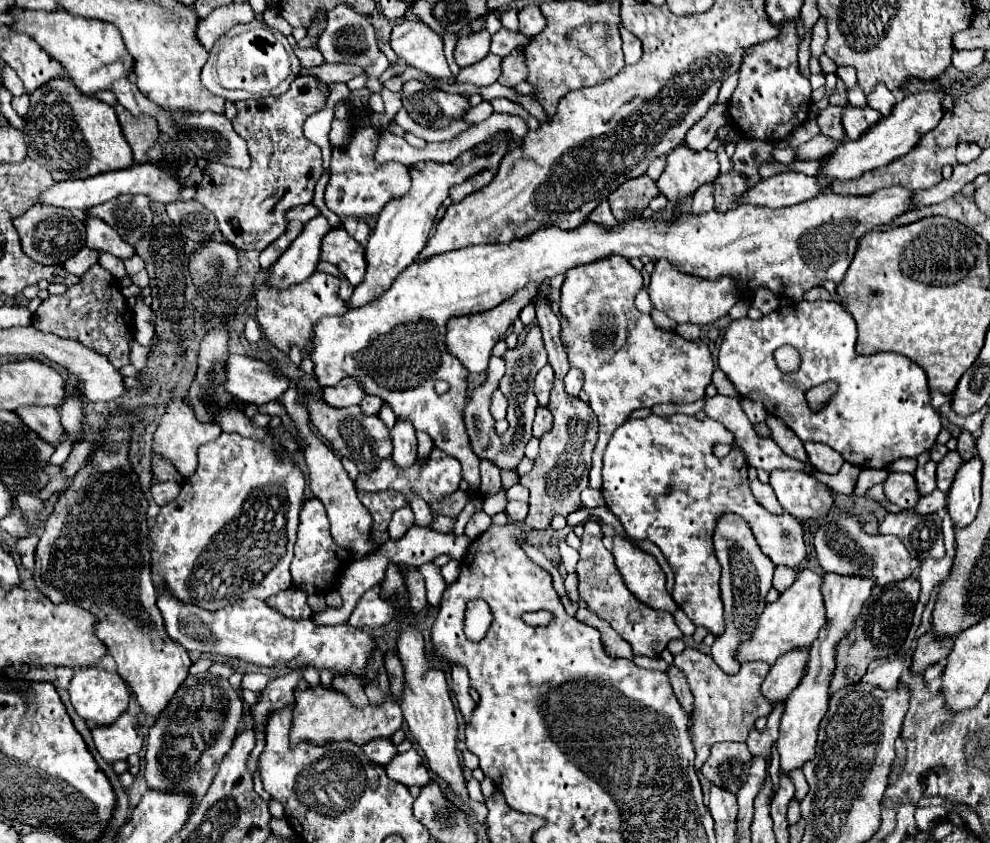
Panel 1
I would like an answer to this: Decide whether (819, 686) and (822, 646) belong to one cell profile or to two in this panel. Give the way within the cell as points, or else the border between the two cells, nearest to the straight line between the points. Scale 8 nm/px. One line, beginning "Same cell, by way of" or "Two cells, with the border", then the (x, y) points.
Same cell, by way of (821, 684)

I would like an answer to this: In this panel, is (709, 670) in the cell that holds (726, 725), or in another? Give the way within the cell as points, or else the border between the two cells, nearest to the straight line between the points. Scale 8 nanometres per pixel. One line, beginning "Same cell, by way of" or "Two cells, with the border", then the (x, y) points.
Same cell, by way of (716, 697)

